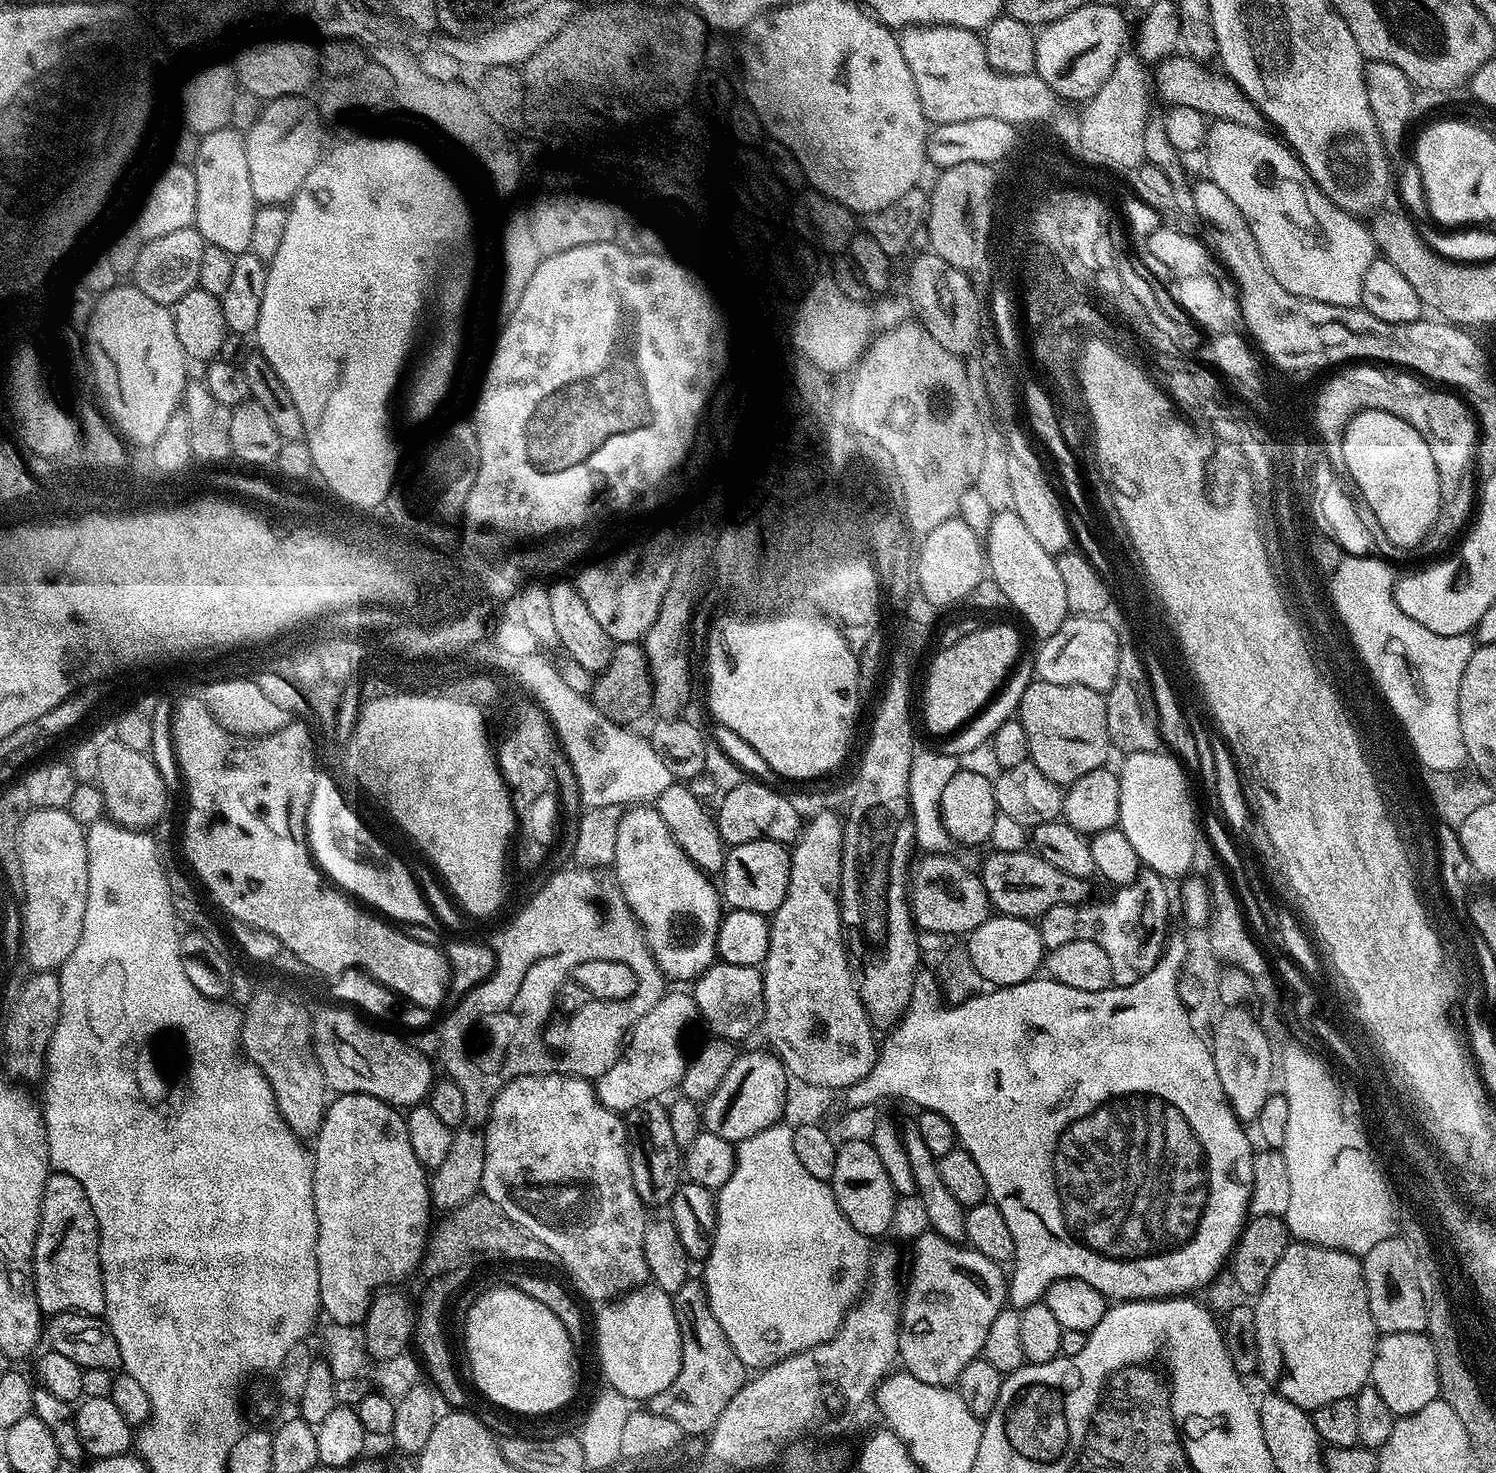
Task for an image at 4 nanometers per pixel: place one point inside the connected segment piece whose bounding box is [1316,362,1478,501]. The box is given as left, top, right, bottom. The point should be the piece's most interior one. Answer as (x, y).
(1448, 423)

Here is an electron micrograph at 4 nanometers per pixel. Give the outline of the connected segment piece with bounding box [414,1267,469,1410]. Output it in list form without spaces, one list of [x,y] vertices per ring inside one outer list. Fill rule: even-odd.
[[[467,1267],[452,1270],[450,1274],[429,1279],[424,1293],[420,1296],[420,1305],[415,1305],[415,1331],[414,1352],[422,1365],[423,1371],[428,1374],[431,1387],[438,1393],[439,1399],[448,1403],[447,1407],[452,1410],[464,1410],[468,1405],[468,1392],[460,1381],[460,1372],[456,1369],[456,1360],[452,1357],[452,1344],[448,1341],[448,1303],[452,1295],[464,1284],[468,1276]],[[416,1346],[416,1348],[415,1348]],[[444,1399],[444,1400],[443,1400]]]

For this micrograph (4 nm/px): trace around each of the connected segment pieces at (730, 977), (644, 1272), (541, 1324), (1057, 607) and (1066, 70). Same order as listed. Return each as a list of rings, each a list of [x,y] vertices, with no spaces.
[[[712,964],[690,988],[699,1019],[718,1040],[741,1042],[764,1023],[764,973],[759,967]]]
[[[565,1075],[519,1076],[497,1094],[492,1104],[492,1112],[488,1115],[485,1134],[485,1166],[482,1171],[480,1187],[483,1195],[490,1198],[502,1211],[509,1216],[517,1228],[529,1232],[534,1238],[541,1240],[550,1250],[554,1250],[557,1261],[572,1271],[576,1284],[592,1300],[611,1302],[633,1288],[639,1288],[649,1283],[650,1277],[646,1266],[644,1239],[650,1223],[650,1212],[638,1198],[638,1190],[634,1188],[634,1178],[628,1153],[628,1129],[621,1113],[610,1111],[596,1093],[596,1085],[591,1080],[582,1077]]]
[[[514,1286],[492,1288],[472,1304],[464,1320],[464,1348],[468,1351],[468,1364],[472,1367],[472,1380],[476,1388],[492,1404],[508,1412],[525,1412],[540,1416],[543,1412],[556,1412],[572,1400],[576,1388],[576,1364],[572,1361],[574,1341],[566,1326],[554,1318],[554,1310],[546,1310],[530,1294],[522,1294]]]
[[[1011,510],[997,511],[993,515],[986,537],[986,564],[990,569],[991,578],[996,580],[1003,592],[1006,593],[1011,607],[1020,611],[1021,618],[1040,635],[1040,638],[1053,636],[1064,625],[1070,613],[1066,600],[1066,585],[1062,582],[1062,574],[1058,574],[1056,556],[1042,550],[1041,544],[1030,534],[1026,522],[1022,522],[1022,518],[1016,512]]]
[[[1085,2],[1078,10],[1066,14],[1066,18],[1045,24],[1036,36],[1035,75],[1056,91],[1057,97],[1087,102],[1110,78],[1114,62],[1125,51],[1128,40],[1128,24],[1123,11],[1114,6],[1098,6]]]

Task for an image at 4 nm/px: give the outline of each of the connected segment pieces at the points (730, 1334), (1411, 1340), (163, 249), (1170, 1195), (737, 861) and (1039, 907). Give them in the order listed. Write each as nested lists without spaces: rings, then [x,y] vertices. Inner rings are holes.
[[[787,1123],[772,1124],[766,1130],[739,1141],[735,1149],[734,1174],[730,1176],[730,1182],[726,1182],[726,1186],[722,1186],[715,1193],[716,1230],[711,1233],[708,1256],[702,1262],[704,1268],[702,1283],[708,1295],[710,1310],[714,1310],[714,1318],[718,1318],[718,1326],[722,1326],[722,1334],[726,1334],[730,1346],[734,1346],[734,1354],[738,1354],[745,1369],[763,1370],[808,1348],[827,1344],[836,1335],[836,1331],[844,1325],[844,1315],[851,1308],[856,1307],[867,1289],[874,1259],[874,1247],[872,1248],[873,1241],[869,1237],[858,1234],[858,1230],[850,1226],[846,1214],[842,1214],[834,1198],[831,1187],[825,1181],[811,1176],[803,1168],[802,1162],[798,1162],[798,1154],[794,1150],[794,1131]]]
[[[1389,1332],[1376,1341],[1372,1363],[1371,1387],[1382,1394],[1382,1402],[1399,1417],[1414,1414],[1422,1406],[1430,1406],[1440,1395],[1439,1366],[1435,1347],[1424,1332]]]
[[[194,226],[174,230],[174,234],[166,234],[166,238],[147,241],[134,273],[135,287],[140,288],[142,294],[154,298],[154,302],[175,306],[183,296],[190,294],[190,290],[198,287],[205,247],[202,234]]]
[[[1169,935],[1166,943],[1163,945],[1160,953],[1160,961],[1151,968],[1138,982],[1134,982],[1125,988],[1111,987],[1097,992],[1087,992],[1086,990],[1074,990],[1074,986],[1062,986],[1062,982],[1051,978],[1033,978],[1022,982],[1021,984],[1009,984],[1007,986],[997,987],[995,990],[989,990],[970,998],[961,1004],[949,1006],[945,1002],[937,1002],[936,996],[930,990],[917,990],[913,992],[908,1008],[904,1015],[891,1025],[889,1034],[885,1040],[882,1040],[882,1047],[879,1049],[874,1066],[874,1078],[877,1080],[878,1087],[883,1091],[891,1091],[894,1098],[899,1097],[909,1100],[912,1104],[917,1104],[917,1109],[925,1112],[940,1112],[942,1118],[950,1122],[956,1131],[956,1139],[959,1147],[965,1148],[978,1162],[978,1170],[982,1170],[982,1178],[986,1178],[986,1186],[991,1203],[1002,1210],[1002,1218],[1006,1218],[1006,1226],[1010,1226],[1010,1234],[1014,1238],[1014,1254],[1016,1259],[1010,1264],[1010,1279],[1008,1282],[1008,1298],[1011,1307],[1019,1310],[1037,1303],[1043,1297],[1044,1292],[1053,1282],[1062,1278],[1078,1278],[1082,1282],[1090,1282],[1094,1290],[1098,1290],[1102,1295],[1112,1302],[1123,1302],[1125,1300],[1158,1300],[1161,1298],[1180,1298],[1185,1294],[1192,1294],[1195,1288],[1204,1290],[1215,1279],[1217,1274],[1225,1267],[1226,1261],[1233,1254],[1233,1248],[1240,1237],[1246,1223],[1246,1217],[1249,1215],[1248,1199],[1252,1197],[1252,1183],[1254,1182],[1254,1147],[1248,1141],[1248,1136],[1244,1133],[1245,1125],[1237,1120],[1235,1112],[1232,1111],[1232,1105],[1228,1103],[1228,1096],[1222,1090],[1222,1082],[1218,1082],[1218,1070],[1214,1066],[1212,1049],[1209,1041],[1204,1040],[1198,1033],[1192,1029],[1192,1024],[1188,1021],[1190,1016],[1189,1009],[1184,1007],[1178,994],[1178,982],[1180,975],[1185,971],[1184,963],[1188,960],[1188,944],[1180,936]]]
[[[755,840],[754,842],[742,842],[741,844],[731,845],[727,849],[724,857],[724,888],[722,884],[722,900],[729,909],[750,910],[751,912],[762,912],[771,914],[782,906],[786,898],[786,890],[790,886],[790,862],[792,853],[785,845],[774,842],[773,840]]]
[[[1034,850],[1028,852],[992,852],[978,868],[980,881],[986,886],[988,901],[1001,916],[1017,916],[1023,920],[1035,921],[1059,904],[1083,904],[1089,899],[1089,881],[1074,878],[1058,866],[1050,866]]]

